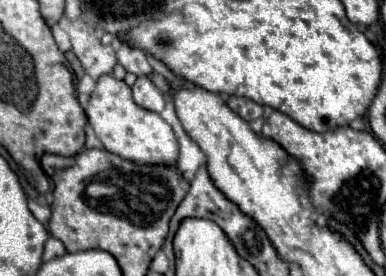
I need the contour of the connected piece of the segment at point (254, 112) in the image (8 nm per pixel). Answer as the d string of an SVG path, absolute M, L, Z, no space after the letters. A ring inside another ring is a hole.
M229 96L229 98L227 98L227 106L229 106L233 112L237 112L237 116L241 116L241 118L247 120L247 122L251 122L251 120L255 120L255 118L259 118L259 116L263 114L263 106L257 104L257 102L253 102L253 100L249 100L249 98Z

